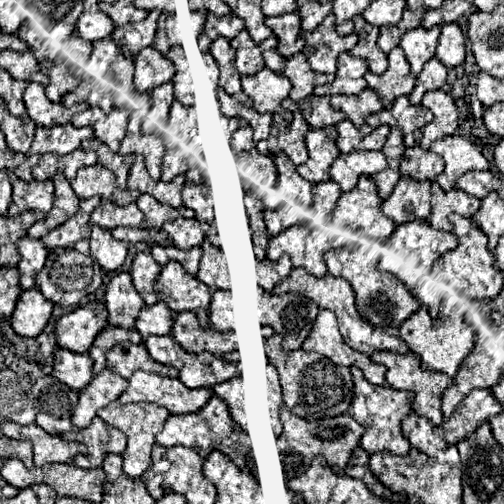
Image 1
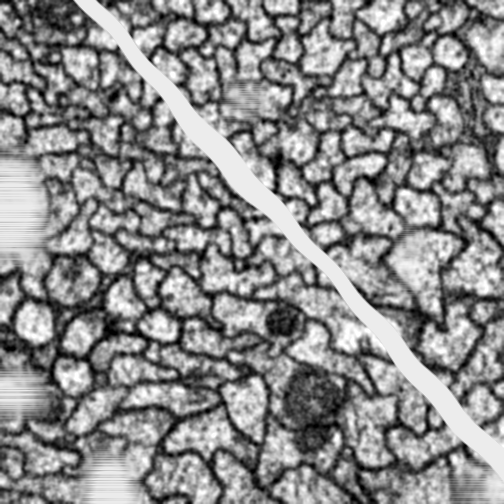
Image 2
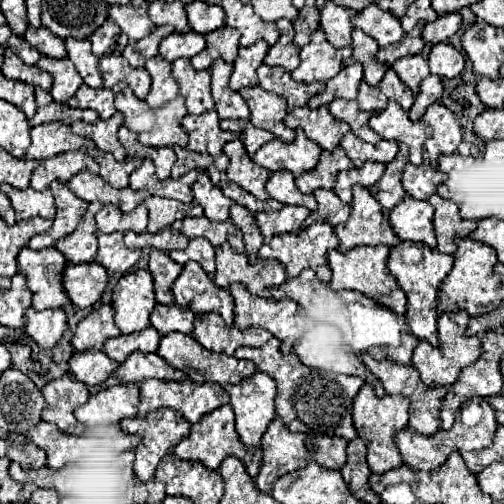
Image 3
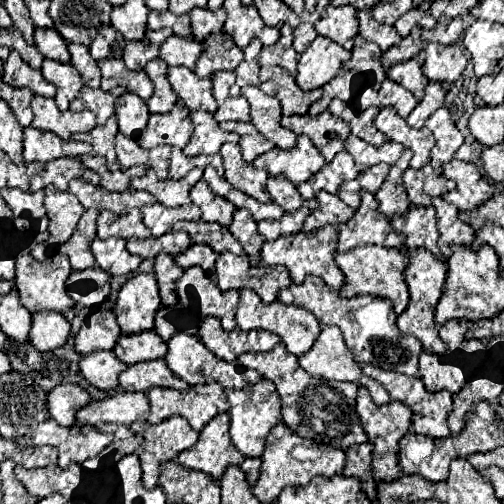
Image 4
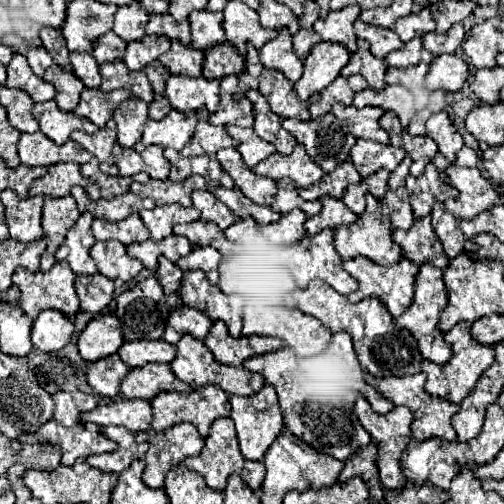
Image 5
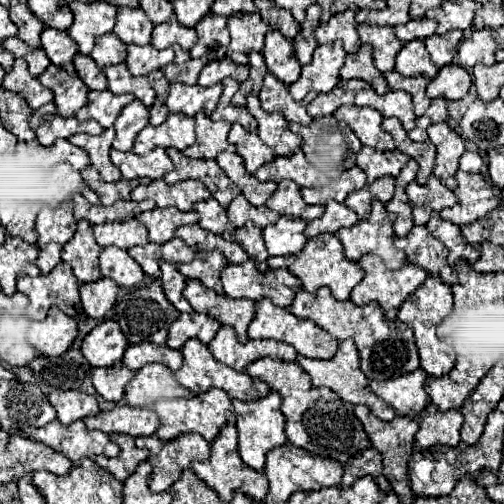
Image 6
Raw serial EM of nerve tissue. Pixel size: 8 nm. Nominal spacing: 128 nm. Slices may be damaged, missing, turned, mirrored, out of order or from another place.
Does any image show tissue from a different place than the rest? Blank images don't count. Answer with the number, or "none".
none

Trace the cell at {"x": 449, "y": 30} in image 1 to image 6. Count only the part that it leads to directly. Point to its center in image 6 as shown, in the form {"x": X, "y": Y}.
{"x": 452, "y": 82}

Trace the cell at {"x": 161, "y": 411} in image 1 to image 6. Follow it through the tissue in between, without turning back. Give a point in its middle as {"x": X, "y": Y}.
{"x": 169, "y": 459}

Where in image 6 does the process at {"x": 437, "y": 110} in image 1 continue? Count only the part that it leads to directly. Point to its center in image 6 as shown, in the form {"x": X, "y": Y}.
{"x": 451, "y": 148}

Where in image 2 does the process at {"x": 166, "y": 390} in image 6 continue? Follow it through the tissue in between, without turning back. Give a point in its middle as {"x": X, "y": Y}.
{"x": 127, "y": 370}

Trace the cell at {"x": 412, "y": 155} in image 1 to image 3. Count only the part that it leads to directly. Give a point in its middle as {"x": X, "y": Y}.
{"x": 419, "y": 182}

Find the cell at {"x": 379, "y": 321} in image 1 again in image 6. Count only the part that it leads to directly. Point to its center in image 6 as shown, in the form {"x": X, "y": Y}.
{"x": 389, "y": 288}

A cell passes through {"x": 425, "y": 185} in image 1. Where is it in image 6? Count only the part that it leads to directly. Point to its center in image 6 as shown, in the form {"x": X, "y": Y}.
{"x": 422, "y": 249}

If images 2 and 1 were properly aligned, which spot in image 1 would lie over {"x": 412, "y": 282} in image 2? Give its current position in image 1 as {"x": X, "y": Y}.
{"x": 413, "y": 290}

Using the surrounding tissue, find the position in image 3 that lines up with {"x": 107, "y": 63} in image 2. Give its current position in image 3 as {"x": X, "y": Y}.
{"x": 112, "y": 58}

